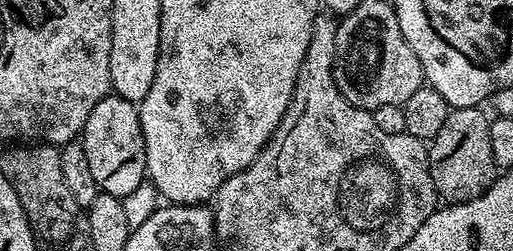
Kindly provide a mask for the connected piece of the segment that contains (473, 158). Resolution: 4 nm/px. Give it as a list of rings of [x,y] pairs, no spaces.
[[[457,107],[451,110],[449,117],[445,117],[445,125],[441,125],[435,139],[430,140],[427,147],[427,164],[433,177],[438,198],[448,204],[464,203],[470,199],[481,197],[494,185],[497,178],[497,168],[493,161],[493,149],[489,145],[489,129],[491,119],[486,110],[479,107]]]

